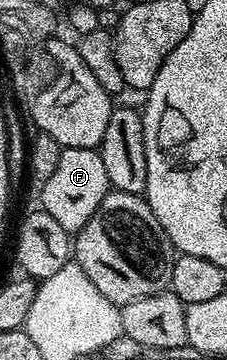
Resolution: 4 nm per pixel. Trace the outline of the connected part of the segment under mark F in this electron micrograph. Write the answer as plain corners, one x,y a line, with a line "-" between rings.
65,148
56,164
56,172
52,172
52,176
41,183
40,206
48,212
48,216
52,216
52,220
56,220
56,224
60,224
60,228
74,236
84,228
84,224
88,224
88,220
92,220
92,212
100,208
100,200
104,200
111,189
104,160
97,149

